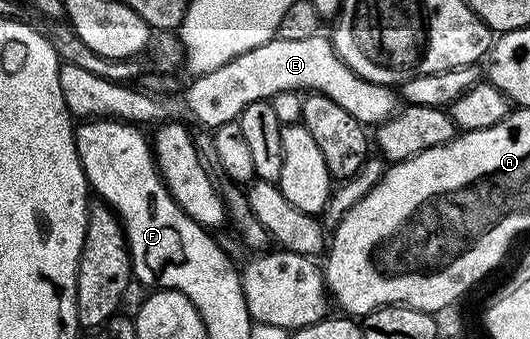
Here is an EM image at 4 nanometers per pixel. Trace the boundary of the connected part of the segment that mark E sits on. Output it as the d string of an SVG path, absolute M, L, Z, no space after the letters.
M322 33L305 40L281 40L276 36L257 48L249 48L249 52L241 52L241 56L221 64L221 68L198 75L183 98L192 120L214 128L236 121L249 104L266 102L277 96L277 92L290 90L329 96L333 104L341 104L349 116L364 124L378 124L396 113L396 91L357 76L357 72L353 72L353 68L349 68L335 51L334 41L323 37Z

